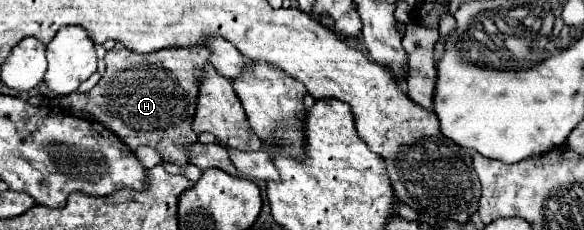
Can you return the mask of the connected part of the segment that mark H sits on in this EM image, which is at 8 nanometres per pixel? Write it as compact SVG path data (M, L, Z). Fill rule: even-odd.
M116 43L116 47L106 53L104 61L106 61L106 73L90 93L72 93L66 97L54 97L52 105L66 107L66 109L72 107L80 111L82 117L96 119L98 123L114 131L132 151L136 151L140 145L150 145L160 151L164 161L180 165L180 167L186 165L188 159L186 159L184 147L188 143L198 141L196 133L192 131L192 119L196 111L200 73L202 73L202 67L210 61L210 49L206 45L194 45L194 47L172 47L172 49L140 55L126 49L122 43Z

